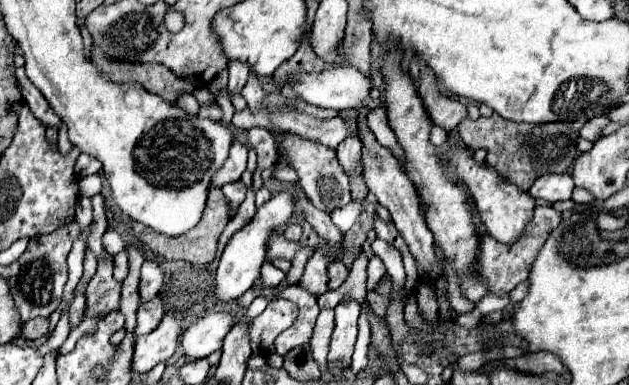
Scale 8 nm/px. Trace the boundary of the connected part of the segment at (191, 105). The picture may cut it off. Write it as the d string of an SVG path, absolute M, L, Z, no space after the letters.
M182 93L182 97L178 97L178 107L182 107L182 109L186 109L188 113L192 113L192 115L196 115L198 113L198 101L196 101L196 97L192 95L192 93Z

